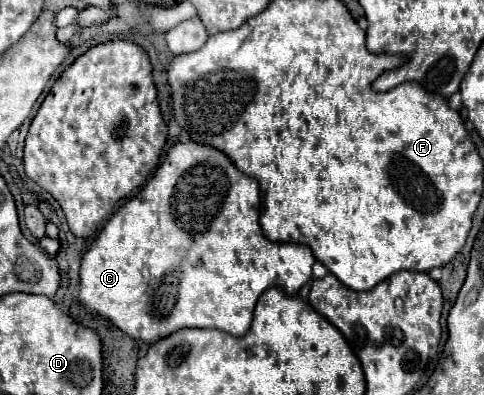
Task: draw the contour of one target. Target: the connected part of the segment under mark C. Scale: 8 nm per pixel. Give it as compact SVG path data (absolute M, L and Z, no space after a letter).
M193 141L187 143L177 143L169 149L165 161L161 167L155 171L153 179L145 183L145 187L139 191L139 195L131 197L103 227L99 237L93 241L91 249L83 255L81 259L81 269L79 269L79 301L99 313L101 317L109 319L117 329L121 329L125 335L143 341L143 343L157 343L159 339L165 339L181 329L187 327L209 327L209 329L221 329L225 333L231 333L235 337L243 337L249 331L251 319L253 319L253 309L259 299L259 295L265 289L279 287L287 295L295 295L309 279L311 279L311 267L315 263L313 253L305 245L293 245L293 243L273 243L263 237L261 227L259 227L259 185L255 179L245 177L237 167L217 149L207 147L207 145L197 145Z

